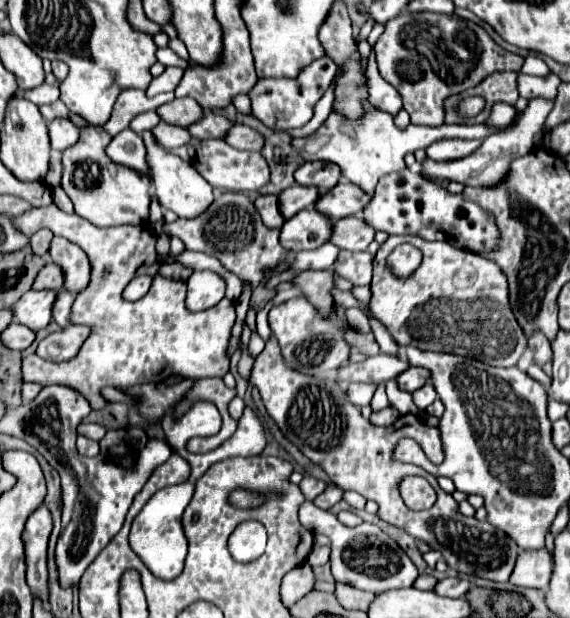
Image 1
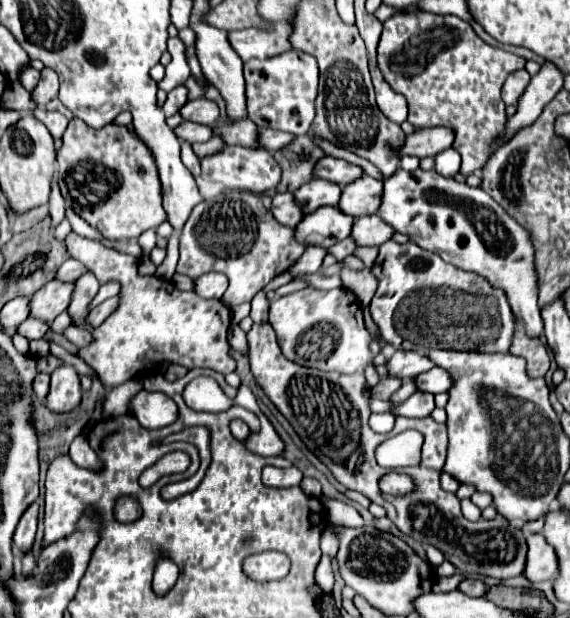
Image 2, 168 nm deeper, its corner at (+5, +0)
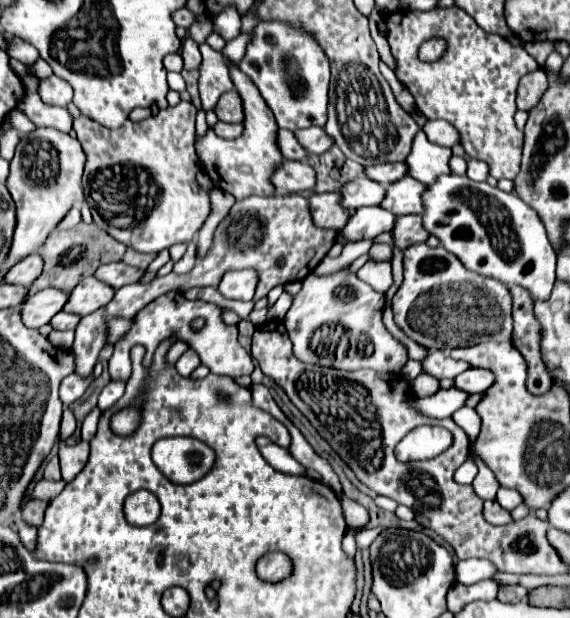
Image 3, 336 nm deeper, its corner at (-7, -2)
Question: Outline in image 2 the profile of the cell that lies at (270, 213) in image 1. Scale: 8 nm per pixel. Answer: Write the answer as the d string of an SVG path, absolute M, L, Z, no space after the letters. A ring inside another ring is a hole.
M290 192L274 194L272 196L272 216L276 216L276 220L280 224L294 228L300 222L300 218L302 218L302 210L294 202L294 196Z

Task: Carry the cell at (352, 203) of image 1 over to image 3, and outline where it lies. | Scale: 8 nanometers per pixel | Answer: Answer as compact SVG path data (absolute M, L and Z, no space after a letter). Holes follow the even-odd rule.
M406 176L406 178L394 182L392 186L388 186L388 196L380 206L394 212L396 216L421 215L424 204L422 204L420 194L424 194L424 190L426 190L426 184L416 182L414 178Z

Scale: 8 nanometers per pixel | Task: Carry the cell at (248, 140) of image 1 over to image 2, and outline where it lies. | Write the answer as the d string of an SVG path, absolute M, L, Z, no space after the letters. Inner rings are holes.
M260 128L260 148L268 150L268 152L276 152L282 146L286 146L294 136L286 134L286 132L278 132L278 130L268 130L268 128Z

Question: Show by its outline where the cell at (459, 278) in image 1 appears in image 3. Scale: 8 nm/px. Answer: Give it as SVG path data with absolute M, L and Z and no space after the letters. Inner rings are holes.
M412 244L404 250L404 282L392 300L392 308L396 324L414 342L430 350L462 348L480 334L496 342L512 340L512 296L508 288L494 278L466 270L464 264L442 246L430 248L428 244Z

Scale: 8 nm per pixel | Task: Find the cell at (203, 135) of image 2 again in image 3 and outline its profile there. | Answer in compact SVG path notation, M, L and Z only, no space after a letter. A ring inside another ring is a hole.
M216 122L212 128L214 128L214 130L216 130L216 134L218 134L218 136L222 136L222 138L238 138L238 136L242 134L242 130L244 130L244 124Z

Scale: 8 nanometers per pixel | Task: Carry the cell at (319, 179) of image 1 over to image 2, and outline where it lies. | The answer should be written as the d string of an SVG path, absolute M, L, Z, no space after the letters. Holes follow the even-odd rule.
M324 156L324 160L320 160L320 164L316 164L316 168L314 168L312 174L314 174L314 178L332 180L334 184L346 186L346 184L354 182L362 174L362 170L358 166L348 164L346 160Z

